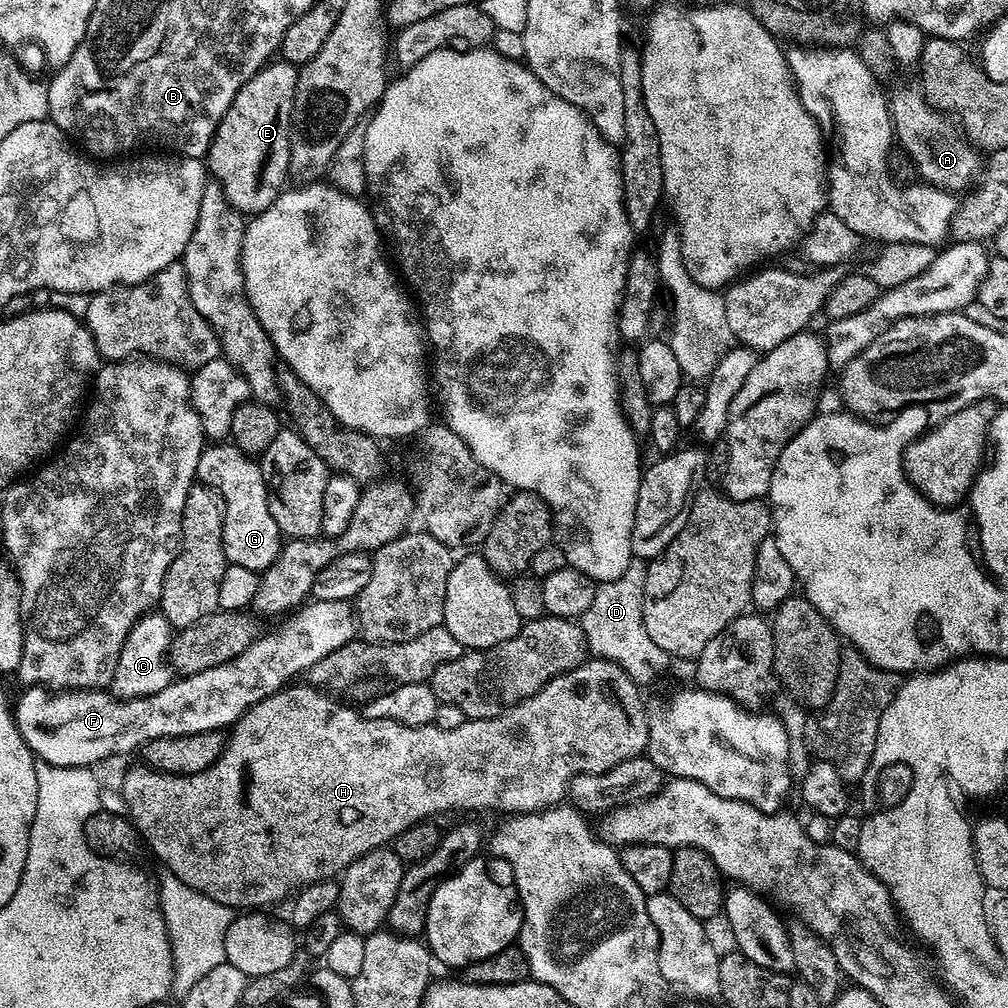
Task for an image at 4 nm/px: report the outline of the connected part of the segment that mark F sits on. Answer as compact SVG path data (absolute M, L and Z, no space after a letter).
M312 600L305 603L299 614L289 624L284 625L273 636L261 635L259 640L250 645L245 652L238 654L230 662L222 666L214 666L210 670L202 670L193 676L173 679L165 686L149 696L139 696L133 700L121 700L108 690L56 690L43 686L28 686L24 693L14 700L14 719L26 746L37 760L45 760L54 766L74 766L87 768L96 766L99 760L108 760L111 756L120 756L123 752L135 753L141 744L154 738L167 736L185 736L199 732L215 732L227 729L239 720L240 715L250 706L262 702L270 694L279 692L281 688L291 685L299 674L307 673L318 658L326 658L338 646L348 644L357 635L356 613L353 605L347 600L326 602Z

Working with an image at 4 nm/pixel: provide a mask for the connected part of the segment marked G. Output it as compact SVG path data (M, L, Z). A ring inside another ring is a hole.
M212 442L205 447L204 452L198 458L196 480L218 489L224 499L224 553L229 564L242 566L257 574L265 572L278 558L282 547L282 537L278 530L278 522L274 522L270 514L268 486L262 478L259 463L242 450L238 450L231 442Z

